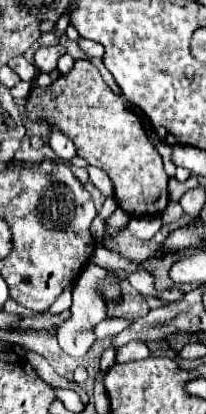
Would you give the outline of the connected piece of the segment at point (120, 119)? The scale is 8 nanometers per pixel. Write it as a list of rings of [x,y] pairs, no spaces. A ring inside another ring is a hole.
[[[77,59],[73,69],[67,75],[57,77],[49,87],[33,87],[29,99],[27,99],[27,117],[31,121],[41,119],[47,125],[57,127],[61,133],[65,133],[77,147],[77,155],[87,159],[89,165],[95,165],[99,169],[103,169],[115,187],[115,201],[117,205],[127,211],[133,217],[143,217],[143,215],[159,215],[167,203],[169,203],[169,193],[167,193],[167,173],[163,171],[163,161],[161,155],[157,153],[157,149],[153,147],[153,143],[149,141],[147,133],[143,131],[143,125],[139,121],[139,117],[123,103],[123,97],[115,95],[107,83],[103,81],[103,77],[99,75],[99,71],[95,69],[95,65],[87,59]]]

